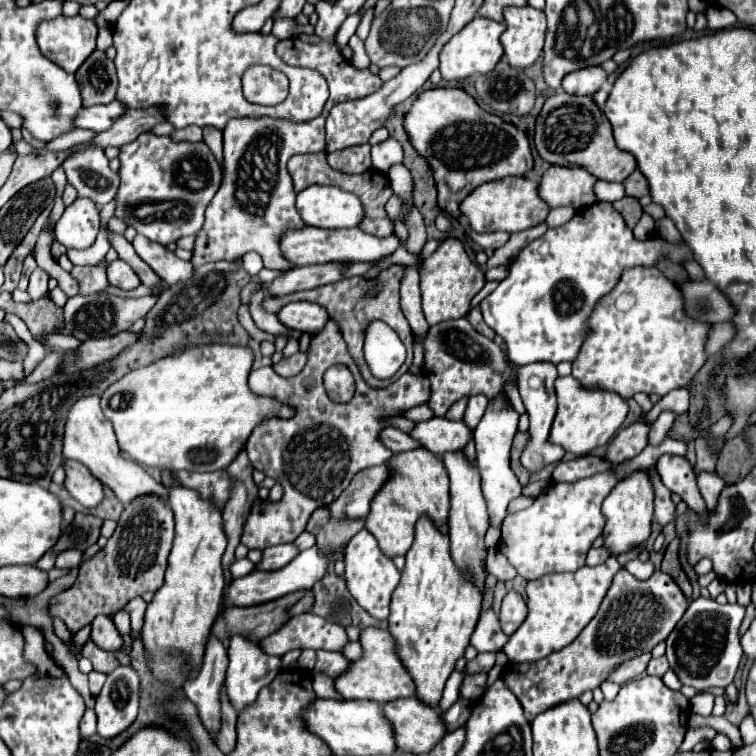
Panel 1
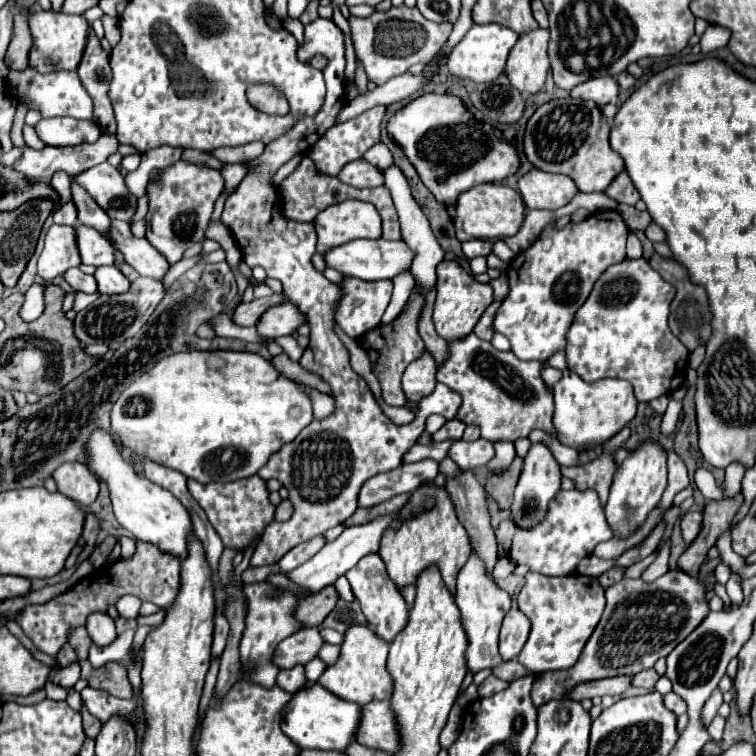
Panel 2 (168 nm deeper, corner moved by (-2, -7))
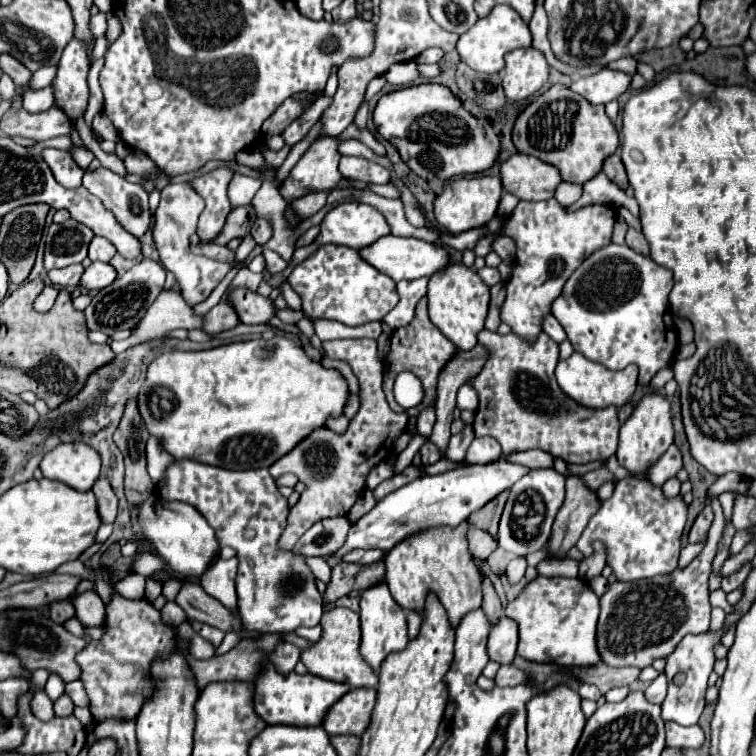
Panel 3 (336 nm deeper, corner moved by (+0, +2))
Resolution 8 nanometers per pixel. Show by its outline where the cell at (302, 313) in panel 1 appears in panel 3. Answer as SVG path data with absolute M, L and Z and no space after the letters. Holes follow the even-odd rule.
M247 288L233 290L231 304L235 306L239 320L243 318L243 324L267 324L277 316L277 306L269 296L261 296Z

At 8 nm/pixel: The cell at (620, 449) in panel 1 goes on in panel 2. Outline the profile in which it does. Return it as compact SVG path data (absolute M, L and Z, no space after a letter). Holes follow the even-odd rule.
M623 427L619 433L615 433L607 443L605 451L599 459L581 465L581 467L561 467L563 477L569 477L575 483L575 489L593 489L601 497L601 505L605 507L609 487L613 481L613 475L617 471L617 465L613 461L615 451L621 447L623 441L629 439L629 427Z

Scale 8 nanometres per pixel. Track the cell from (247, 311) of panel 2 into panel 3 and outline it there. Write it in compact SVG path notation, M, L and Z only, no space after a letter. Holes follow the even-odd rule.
M219 302L217 306L213 306L207 316L205 316L205 326L203 330L207 334L217 334L221 330L229 330L233 326L239 324L239 316L233 308L231 302Z

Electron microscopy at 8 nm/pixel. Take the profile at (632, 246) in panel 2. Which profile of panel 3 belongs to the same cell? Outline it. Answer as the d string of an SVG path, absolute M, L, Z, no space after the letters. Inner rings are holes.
M617 218L615 230L613 230L613 242L615 244L625 244L625 234L627 234L627 222L623 218Z

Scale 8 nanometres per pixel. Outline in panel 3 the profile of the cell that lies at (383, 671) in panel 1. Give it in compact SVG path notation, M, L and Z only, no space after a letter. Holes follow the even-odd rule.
M331 608L323 614L321 626L323 626L323 638L313 648L303 650L301 654L301 662L307 666L307 670L325 680L343 682L353 688L377 688L379 682L377 672L359 654L359 646L361 646L359 614L355 614L349 608Z

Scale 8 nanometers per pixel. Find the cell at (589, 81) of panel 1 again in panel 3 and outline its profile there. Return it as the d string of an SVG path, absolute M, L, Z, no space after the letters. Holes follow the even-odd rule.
M603 68L597 74L581 76L571 84L573 92L579 92L583 98L587 98L591 104L607 104L615 98L619 98L631 82L631 76L621 70Z

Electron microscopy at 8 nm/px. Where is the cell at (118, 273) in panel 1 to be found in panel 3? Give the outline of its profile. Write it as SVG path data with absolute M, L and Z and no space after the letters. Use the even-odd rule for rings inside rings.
M93 262L93 264L85 270L85 274L83 274L83 278L81 278L81 286L87 288L87 290L101 290L101 288L113 284L115 278L117 278L117 272L115 272L115 268L113 268L111 264Z

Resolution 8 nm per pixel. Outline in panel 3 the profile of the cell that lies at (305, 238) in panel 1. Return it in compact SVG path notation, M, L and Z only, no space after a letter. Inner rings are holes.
M387 234L379 238L375 244L369 244L359 250L359 256L367 260L371 266L375 266L379 272L391 276L395 282L399 280L415 280L421 276L431 276L437 270L445 268L449 264L449 254L445 248L439 248L435 244L429 244L419 238L405 238L405 236L393 236Z

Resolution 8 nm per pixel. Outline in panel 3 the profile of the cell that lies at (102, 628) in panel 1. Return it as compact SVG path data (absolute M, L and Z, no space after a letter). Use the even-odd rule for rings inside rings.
M95 590L75 596L73 606L75 606L79 622L85 628L101 628L105 624L105 604L101 602Z

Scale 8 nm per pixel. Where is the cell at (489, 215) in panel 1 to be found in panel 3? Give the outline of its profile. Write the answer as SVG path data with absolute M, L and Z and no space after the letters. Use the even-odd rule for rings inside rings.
M483 176L483 178L455 178L445 184L445 190L435 200L435 218L441 228L451 234L461 234L471 228L481 228L493 216L497 216L497 208L503 196L503 184L497 176Z

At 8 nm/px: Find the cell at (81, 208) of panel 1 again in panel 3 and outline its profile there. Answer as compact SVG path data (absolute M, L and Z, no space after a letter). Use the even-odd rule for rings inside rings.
M95 236L95 238L91 240L91 244L89 244L89 258L91 258L93 262L95 262L95 260L99 260L99 262L109 262L115 252L117 252L117 250L113 248L113 244L111 244L109 240L105 240L103 236Z

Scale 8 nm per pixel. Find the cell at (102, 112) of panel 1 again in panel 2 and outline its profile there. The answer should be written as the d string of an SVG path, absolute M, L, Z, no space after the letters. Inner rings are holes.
M71 117L41 119L35 125L35 133L45 145L71 147L79 143L93 143L101 137L101 129L95 121L79 121Z

